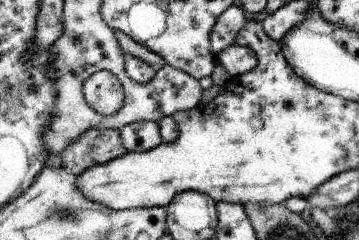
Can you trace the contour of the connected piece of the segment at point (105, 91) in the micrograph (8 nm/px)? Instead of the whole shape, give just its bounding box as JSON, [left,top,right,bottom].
[83,72,126,116]

